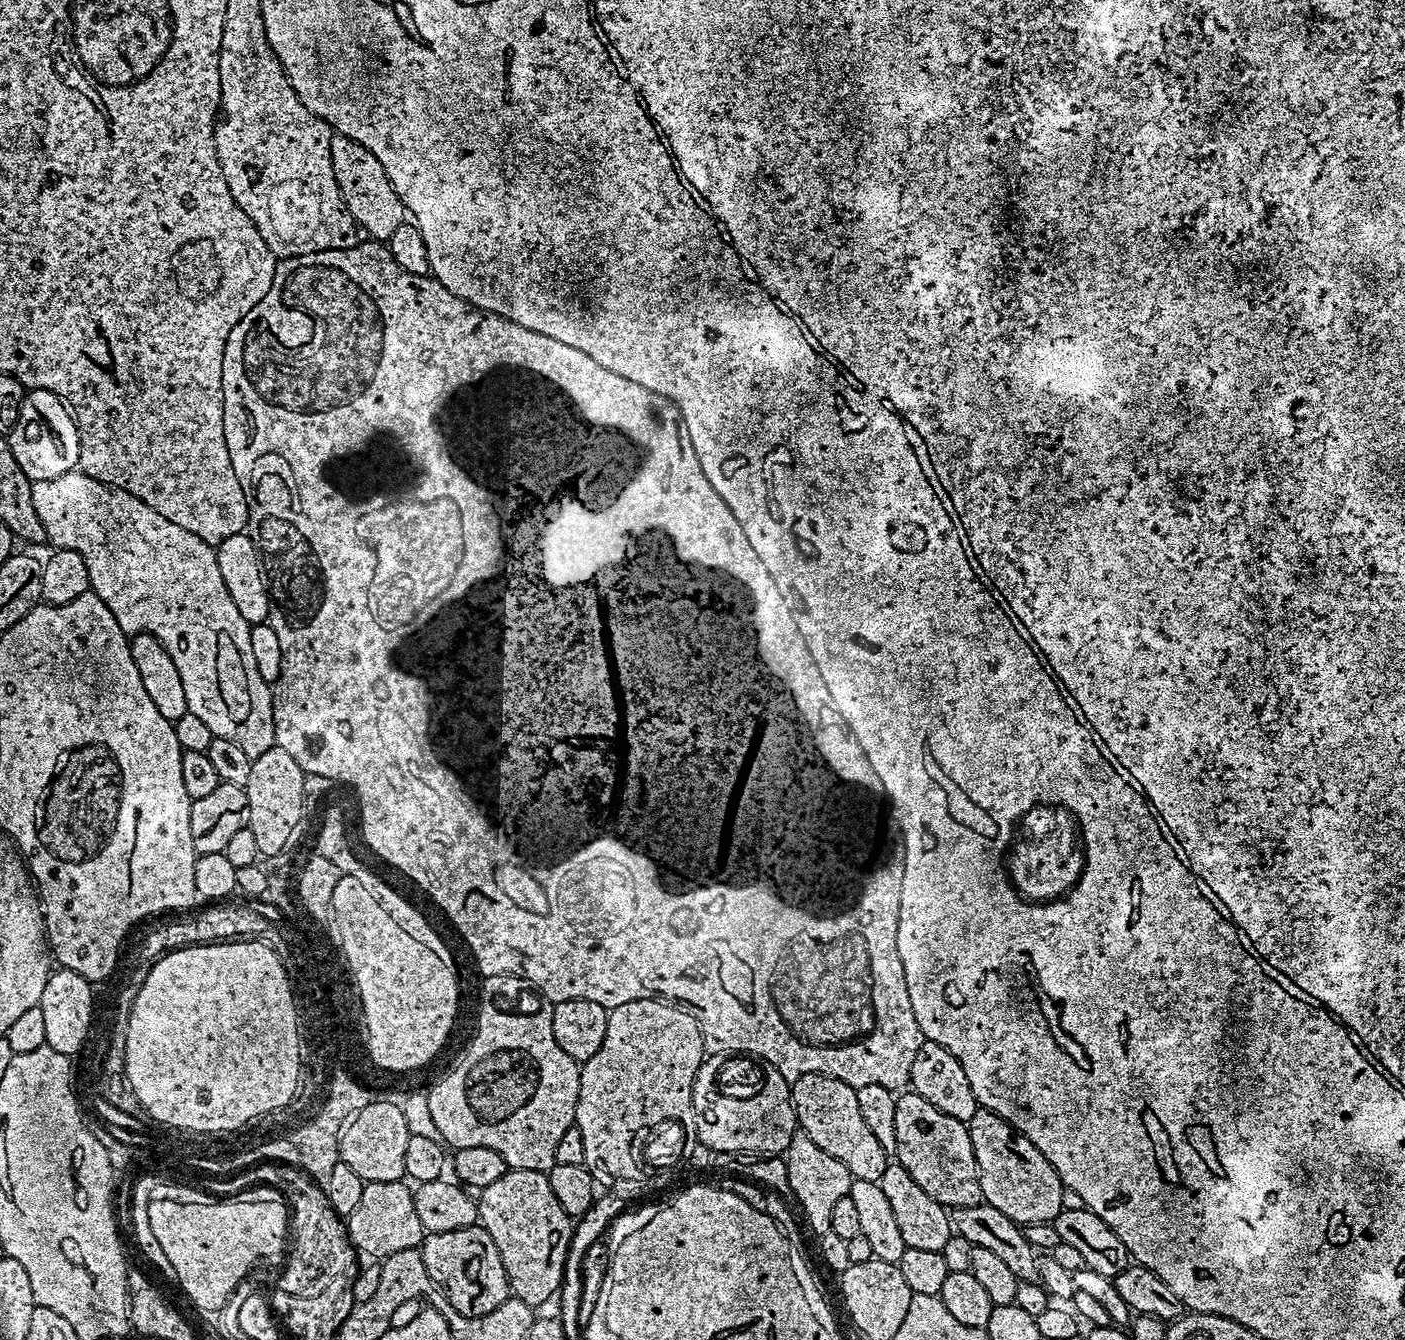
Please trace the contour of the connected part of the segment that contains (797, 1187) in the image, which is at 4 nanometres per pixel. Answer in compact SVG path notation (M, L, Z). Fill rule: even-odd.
M797 1130L792 1135L792 1141L786 1153L788 1162L788 1173L790 1174L791 1199L800 1203L808 1224L813 1228L817 1237L831 1232L831 1214L836 1203L841 1201L843 1196L848 1195L852 1188L853 1177L838 1158L826 1154L814 1138L810 1138L803 1130Z

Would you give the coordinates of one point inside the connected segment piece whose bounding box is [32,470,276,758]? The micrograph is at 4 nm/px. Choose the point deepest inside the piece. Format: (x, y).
(155, 577)

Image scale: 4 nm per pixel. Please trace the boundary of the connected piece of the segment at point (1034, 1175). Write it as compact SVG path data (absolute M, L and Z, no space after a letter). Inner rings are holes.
M977 1107L974 1118L966 1123L970 1146L974 1146L983 1203L994 1206L994 1210L1002 1210L1006 1218L1021 1226L1055 1221L1057 1214L1064 1211L1062 1190L1065 1186L1058 1178L1054 1166L1046 1162L1042 1150L1038 1150L1030 1138L1026 1138L988 1108Z

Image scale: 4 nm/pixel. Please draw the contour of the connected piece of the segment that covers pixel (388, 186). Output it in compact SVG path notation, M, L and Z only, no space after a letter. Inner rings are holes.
M333 135L332 165L334 178L342 190L342 198L357 225L365 229L368 227L370 231L384 236L380 238L390 238L402 230L402 226L410 223L410 205L406 194L400 190L398 178L392 176L390 162L382 158L375 146L370 143L359 144L349 136Z

